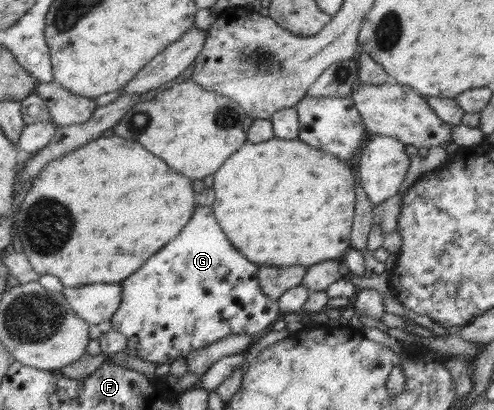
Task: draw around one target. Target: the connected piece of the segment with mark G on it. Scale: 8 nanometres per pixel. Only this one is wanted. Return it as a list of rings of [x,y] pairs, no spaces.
[[[197,205],[188,226],[153,254],[135,274],[122,280],[122,304],[111,318],[112,328],[126,335],[130,350],[156,365],[185,358],[189,352],[208,346],[230,334],[262,332],[282,317],[280,305],[270,299],[258,281],[259,266],[234,248],[220,228],[211,205]]]

